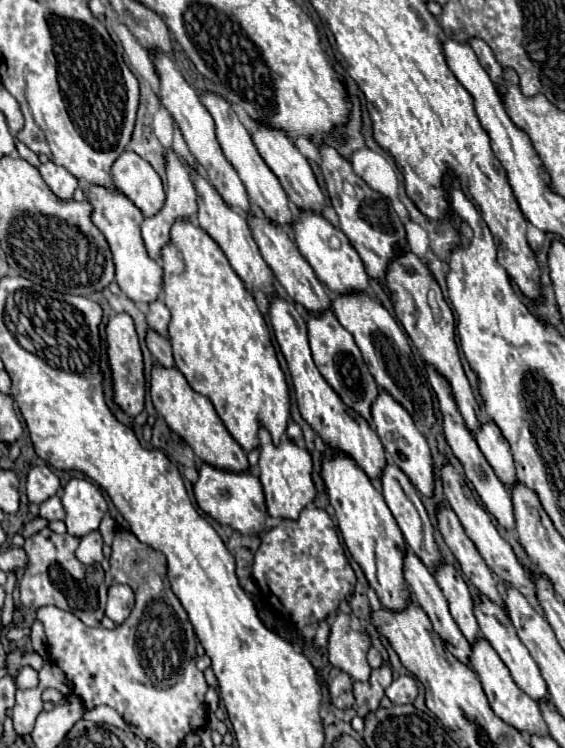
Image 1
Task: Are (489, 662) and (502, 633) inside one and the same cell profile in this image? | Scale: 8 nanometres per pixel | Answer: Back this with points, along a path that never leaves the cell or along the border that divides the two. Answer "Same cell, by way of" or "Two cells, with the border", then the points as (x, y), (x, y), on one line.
Two cells, with the border (484, 639), (491, 644), (499, 658), (503, 660), (517, 686), (539, 703)

